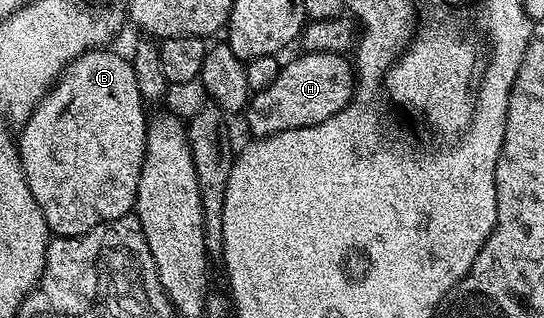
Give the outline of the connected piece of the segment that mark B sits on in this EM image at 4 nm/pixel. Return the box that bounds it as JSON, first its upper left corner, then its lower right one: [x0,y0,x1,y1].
[17,46,149,236]

